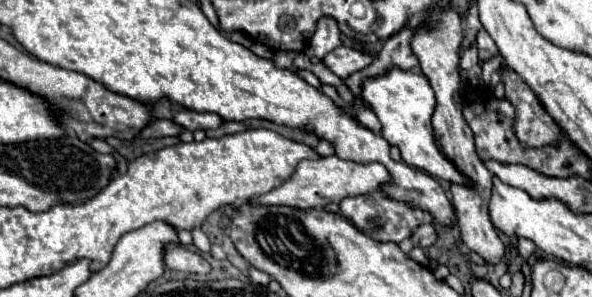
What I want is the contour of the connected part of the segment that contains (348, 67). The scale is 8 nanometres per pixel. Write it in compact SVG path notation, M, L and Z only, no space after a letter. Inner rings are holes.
M340 45L336 47L334 51L330 51L322 63L334 73L338 75L340 79L346 79L350 77L352 73L356 71L362 71L364 67L368 67L372 63L372 57L366 55L366 53L360 53L358 49L354 47L348 47L348 45Z

